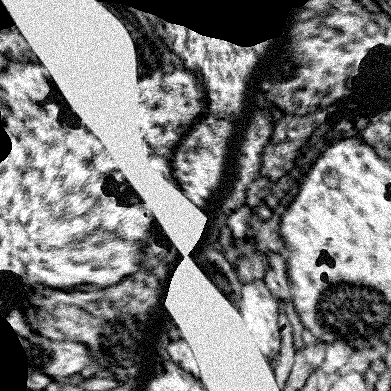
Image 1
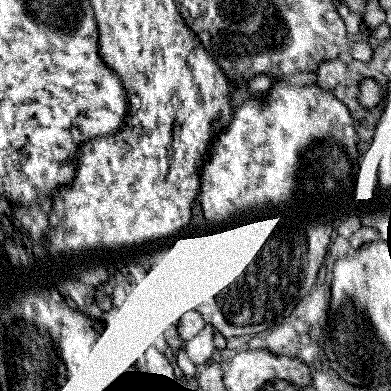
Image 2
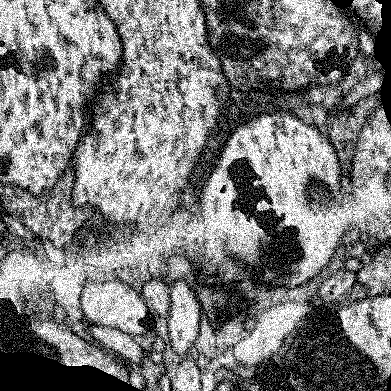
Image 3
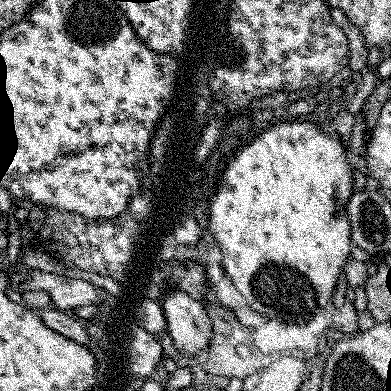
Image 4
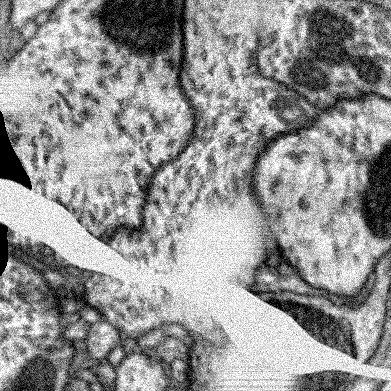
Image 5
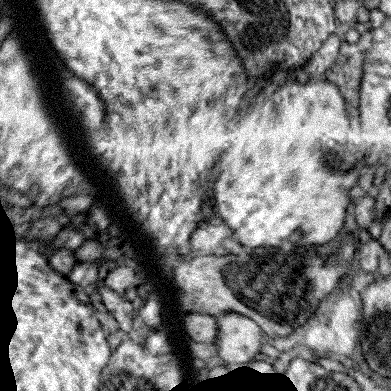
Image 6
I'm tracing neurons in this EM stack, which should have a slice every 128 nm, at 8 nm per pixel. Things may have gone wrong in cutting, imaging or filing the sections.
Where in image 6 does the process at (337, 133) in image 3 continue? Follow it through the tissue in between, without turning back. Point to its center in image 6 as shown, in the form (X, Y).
(345, 73)

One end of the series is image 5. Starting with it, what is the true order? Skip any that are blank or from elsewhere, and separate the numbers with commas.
5, 2, 6, 3, 4, 1

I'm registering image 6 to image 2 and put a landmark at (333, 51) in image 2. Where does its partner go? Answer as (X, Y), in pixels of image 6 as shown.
(327, 34)

